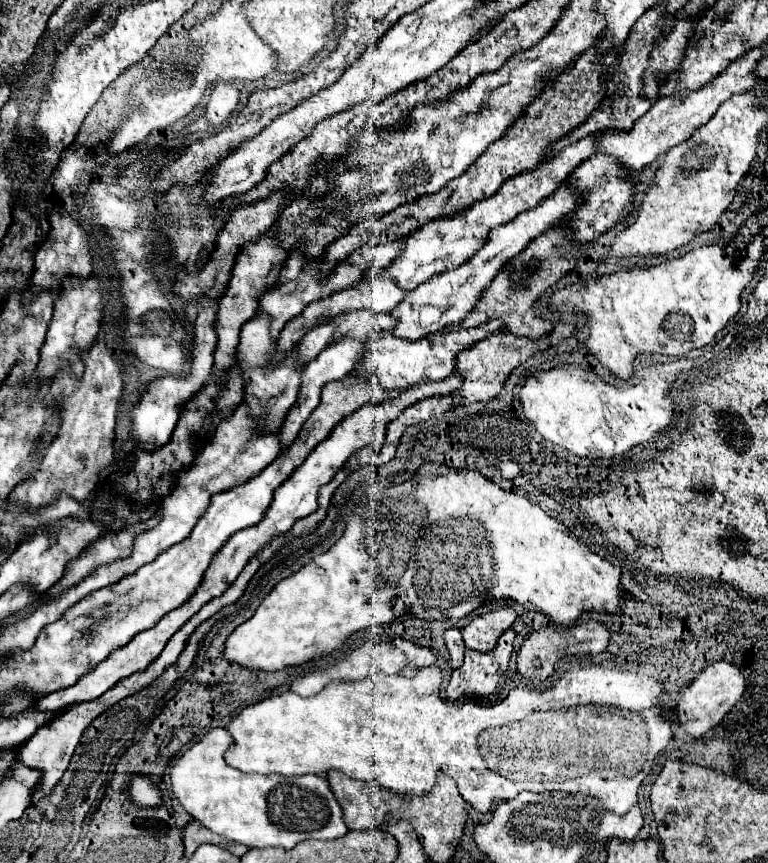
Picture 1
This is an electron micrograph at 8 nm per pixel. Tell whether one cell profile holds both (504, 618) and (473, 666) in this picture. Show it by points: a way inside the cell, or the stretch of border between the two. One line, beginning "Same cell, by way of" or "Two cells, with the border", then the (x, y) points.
Two cells, with the border (467, 649), (477, 650), (481, 653), (491, 652), (496, 647), (498, 638), (500, 638), (500, 636), (502, 636), (502, 634), (506, 630), (511, 629)

